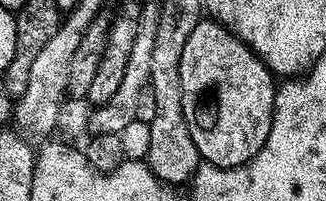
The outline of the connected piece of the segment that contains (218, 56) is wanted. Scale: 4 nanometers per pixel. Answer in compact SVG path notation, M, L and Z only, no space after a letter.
M204 17L192 29L184 53L180 53L180 89L184 97L184 121L188 121L188 133L196 141L199 156L214 167L242 167L256 157L268 141L274 116L276 76L269 71L266 62L240 37L236 37L217 19Z

